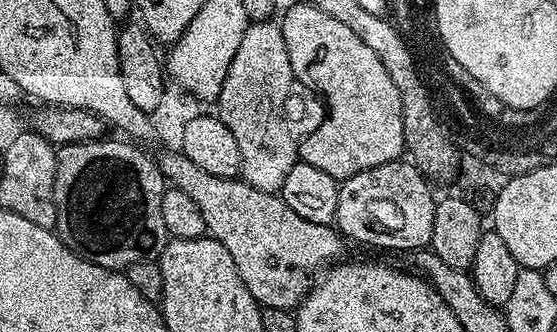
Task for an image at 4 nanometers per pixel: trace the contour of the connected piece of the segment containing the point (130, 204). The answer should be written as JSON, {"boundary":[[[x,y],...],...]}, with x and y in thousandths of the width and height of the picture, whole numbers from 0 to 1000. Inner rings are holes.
{"boundary":[[[232,422],[145,425],[135,437],[113,437],[102,452],[101,539],[97,542],[97,608],[104,717],[131,762],[154,786],[189,810],[226,816],[233,798],[251,786],[289,777],[302,723],[294,684],[294,645],[287,639],[287,599],[298,581],[302,548],[284,512],[282,482],[260,461],[260,446]]]}

